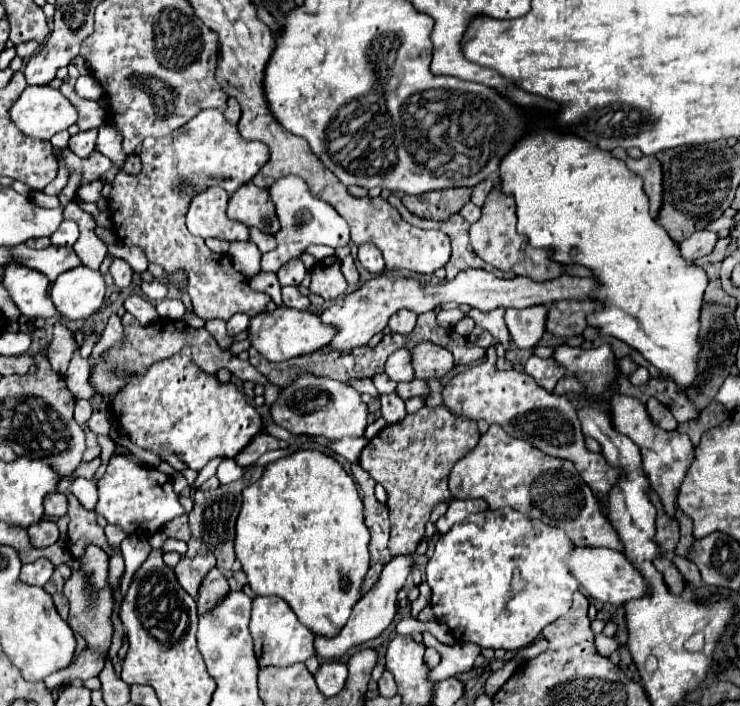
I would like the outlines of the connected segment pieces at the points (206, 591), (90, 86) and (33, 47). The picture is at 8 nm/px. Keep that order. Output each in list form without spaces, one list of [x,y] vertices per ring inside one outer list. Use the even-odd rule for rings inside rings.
[[[212,568],[198,590],[198,614],[204,614],[206,610],[210,610],[220,598],[224,598],[224,594],[230,590],[228,580],[222,576],[222,572],[218,568]]]
[[[80,76],[76,80],[76,92],[82,96],[82,98],[88,98],[88,100],[98,100],[104,90],[102,90],[102,84],[94,78],[94,76]]]
[[[34,40],[19,44],[18,46],[15,46],[16,54],[22,59],[28,60],[40,46],[41,43]]]

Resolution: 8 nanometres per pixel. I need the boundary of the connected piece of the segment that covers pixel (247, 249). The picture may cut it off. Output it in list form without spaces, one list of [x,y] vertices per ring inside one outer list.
[[[236,242],[230,244],[230,252],[228,252],[230,260],[234,262],[236,270],[240,274],[244,274],[246,278],[252,278],[256,274],[260,274],[260,258],[262,252],[258,250],[258,246],[254,242]]]

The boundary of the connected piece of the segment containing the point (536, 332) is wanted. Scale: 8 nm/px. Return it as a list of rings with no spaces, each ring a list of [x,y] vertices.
[[[530,306],[524,310],[506,310],[506,326],[518,348],[532,348],[546,330],[546,306]]]

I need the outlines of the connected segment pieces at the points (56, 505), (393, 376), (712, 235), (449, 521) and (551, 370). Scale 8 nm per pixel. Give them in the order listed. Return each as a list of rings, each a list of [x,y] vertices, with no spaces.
[[[62,492],[52,494],[44,500],[44,516],[50,520],[58,520],[60,516],[66,514],[66,510],[68,510],[68,498]]]
[[[400,348],[388,358],[386,374],[390,376],[390,380],[396,380],[396,382],[410,382],[414,378],[412,354],[408,348]]]
[[[700,230],[696,234],[692,234],[690,238],[686,238],[680,248],[682,248],[682,256],[688,260],[696,260],[700,256],[706,256],[714,250],[718,242],[718,232],[710,232],[710,230]]]
[[[452,500],[448,512],[436,522],[438,534],[446,534],[454,524],[462,524],[472,512],[478,512],[472,500]]]
[[[532,354],[530,360],[526,362],[526,374],[532,376],[532,378],[536,380],[536,384],[542,386],[542,388],[548,390],[548,392],[552,392],[554,386],[556,386],[556,382],[558,382],[560,378],[564,378],[564,374],[566,374],[564,370],[566,370],[566,368],[560,366],[554,358],[544,360],[544,358],[538,358],[538,356]]]

